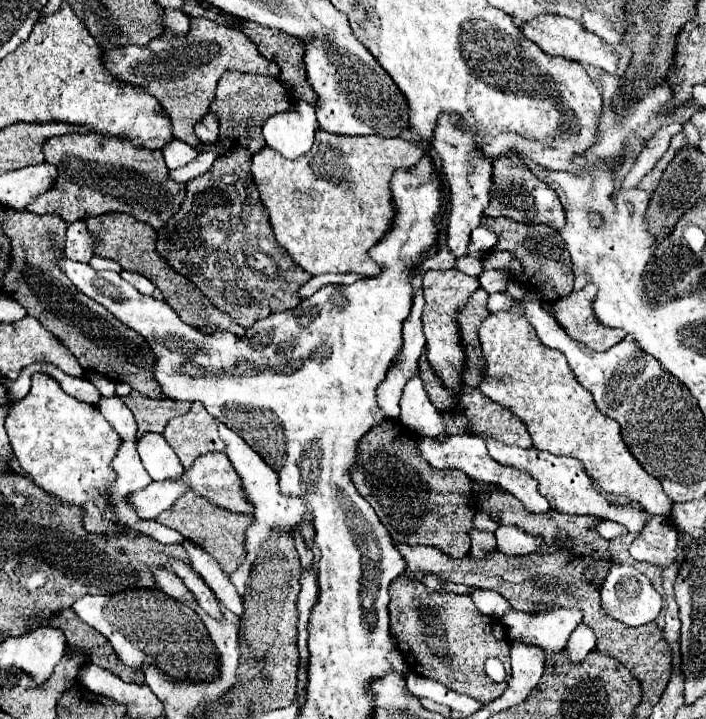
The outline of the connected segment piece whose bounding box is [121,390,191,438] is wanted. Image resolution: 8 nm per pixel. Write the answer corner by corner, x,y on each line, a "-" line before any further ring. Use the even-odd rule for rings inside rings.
135,390
121,400
127,404
127,408
133,412
133,416
137,420
137,438
141,438
147,432
163,434
163,430
171,418
183,416
191,408
191,402
153,400

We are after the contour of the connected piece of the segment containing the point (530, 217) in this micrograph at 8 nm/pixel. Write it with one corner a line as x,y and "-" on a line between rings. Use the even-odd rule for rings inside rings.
513,152
509,154
511,156
501,156
495,160
495,180
491,186
491,202
485,208
485,216
507,216
517,222
547,224
553,230
561,230
565,226
565,212
561,208
557,192
547,182
539,180
523,162
523,158
513,156

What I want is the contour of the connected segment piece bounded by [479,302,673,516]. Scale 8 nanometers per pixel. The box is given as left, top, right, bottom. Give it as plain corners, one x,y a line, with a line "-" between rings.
517,302
509,310
489,314
483,320
479,326
479,342
483,350
483,378
479,390
501,406
511,408
511,412
523,420
537,450
577,458
603,492
627,496
651,514
671,514
673,502
663,492
659,480
649,476
627,452
619,436
619,426
603,418
595,408
591,394
571,376
565,356
539,344
535,328
523,318
523,308

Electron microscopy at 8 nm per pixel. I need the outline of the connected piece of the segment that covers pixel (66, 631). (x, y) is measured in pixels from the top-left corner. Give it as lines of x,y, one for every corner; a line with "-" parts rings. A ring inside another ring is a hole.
63,608
63,610
55,612
53,616
45,618
45,620
31,618
27,622
27,630
25,632
33,632
35,628
41,628
41,626
59,628
63,632
65,640
67,640
67,652
77,652
77,650
83,652
87,656
89,664
97,664
97,666
113,672
123,682
145,684
143,672
125,666
117,658
117,654
111,650
111,644
107,642
107,638
97,636
97,632
93,628
89,628
87,624
83,624
71,608

